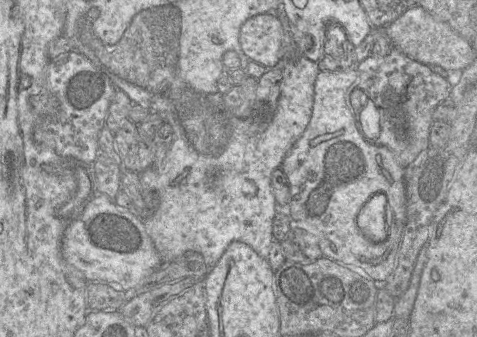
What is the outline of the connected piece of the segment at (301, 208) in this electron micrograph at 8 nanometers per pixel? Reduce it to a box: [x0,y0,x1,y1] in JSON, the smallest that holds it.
[280,67,407,285]

